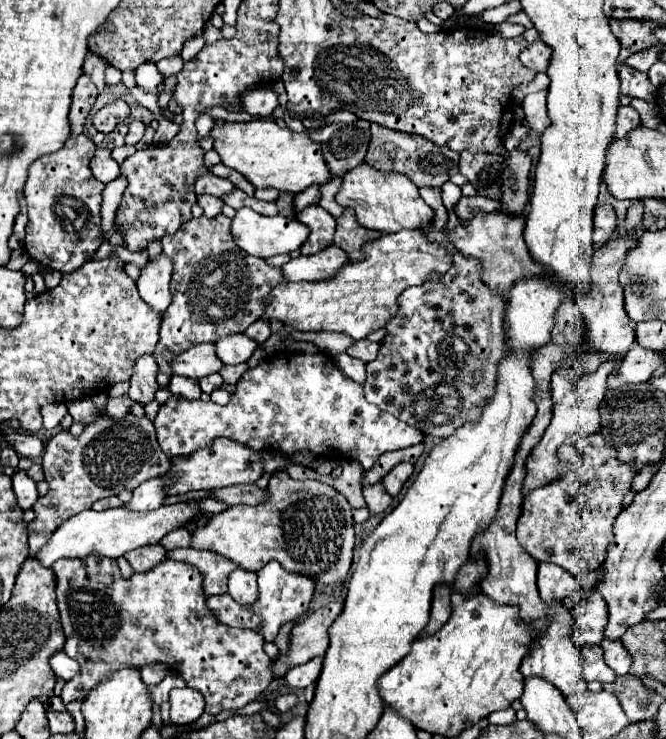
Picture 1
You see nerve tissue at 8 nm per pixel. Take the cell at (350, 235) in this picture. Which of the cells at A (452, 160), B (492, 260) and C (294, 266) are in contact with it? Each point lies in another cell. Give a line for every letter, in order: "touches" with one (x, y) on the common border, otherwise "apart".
A: apart
B: apart
C: touches (342, 250)

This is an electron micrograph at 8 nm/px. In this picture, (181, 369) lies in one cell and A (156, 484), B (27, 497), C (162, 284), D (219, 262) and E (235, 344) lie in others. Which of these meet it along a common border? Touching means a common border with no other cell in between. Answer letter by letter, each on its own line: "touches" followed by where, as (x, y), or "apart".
A: apart
B: apart
C: apart
D: touches (186, 350)
E: touches (216, 355)

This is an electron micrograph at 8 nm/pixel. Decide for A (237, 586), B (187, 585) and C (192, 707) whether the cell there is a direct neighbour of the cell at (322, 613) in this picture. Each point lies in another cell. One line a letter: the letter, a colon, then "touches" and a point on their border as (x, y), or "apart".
A: apart
B: touches (272, 669)
C: apart

